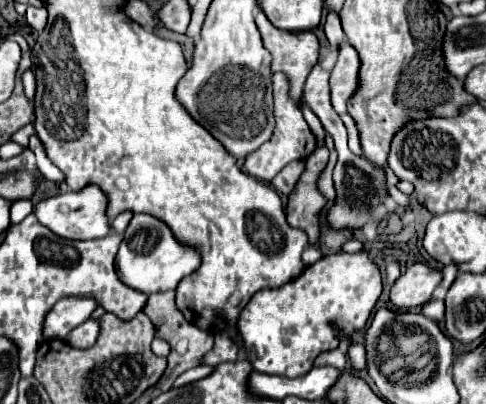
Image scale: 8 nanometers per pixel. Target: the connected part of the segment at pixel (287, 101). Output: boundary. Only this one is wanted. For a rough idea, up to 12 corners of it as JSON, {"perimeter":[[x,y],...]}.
{"perimeter":[[284,74],[272,76],[276,128],[244,168],[270,182],[316,148]]}

